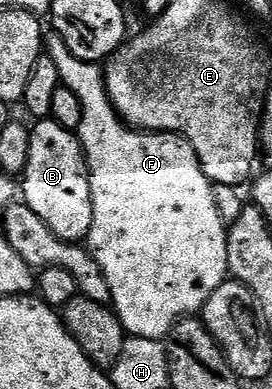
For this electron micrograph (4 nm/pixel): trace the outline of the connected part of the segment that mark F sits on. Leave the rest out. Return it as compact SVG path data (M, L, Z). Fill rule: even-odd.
M49 29L44 32L43 47L51 57L51 61L55 61L55 69L59 69L61 86L71 89L71 93L75 93L75 97L79 97L79 105L83 105L83 121L75 134L81 141L81 147L85 150L85 163L89 167L89 180L91 181L93 216L91 217L91 229L87 236L87 247L93 260L99 265L99 269L103 269L103 277L107 277L111 306L117 312L119 321L125 326L125 330L130 336L164 340L178 319L196 316L204 308L211 293L215 293L215 289L219 289L219 285L226 283L229 275L227 227L222 223L219 213L215 209L214 184L210 183L209 178L203 173L203 169L199 165L199 157L195 157L195 149L191 149L191 145L186 139L168 133L146 133L126 126L121 116L113 108L113 102L109 100L109 92L105 90L105 76L102 68L98 64L88 63L75 57L75 53L71 53L71 49L67 49L63 37L59 37L57 31Z

